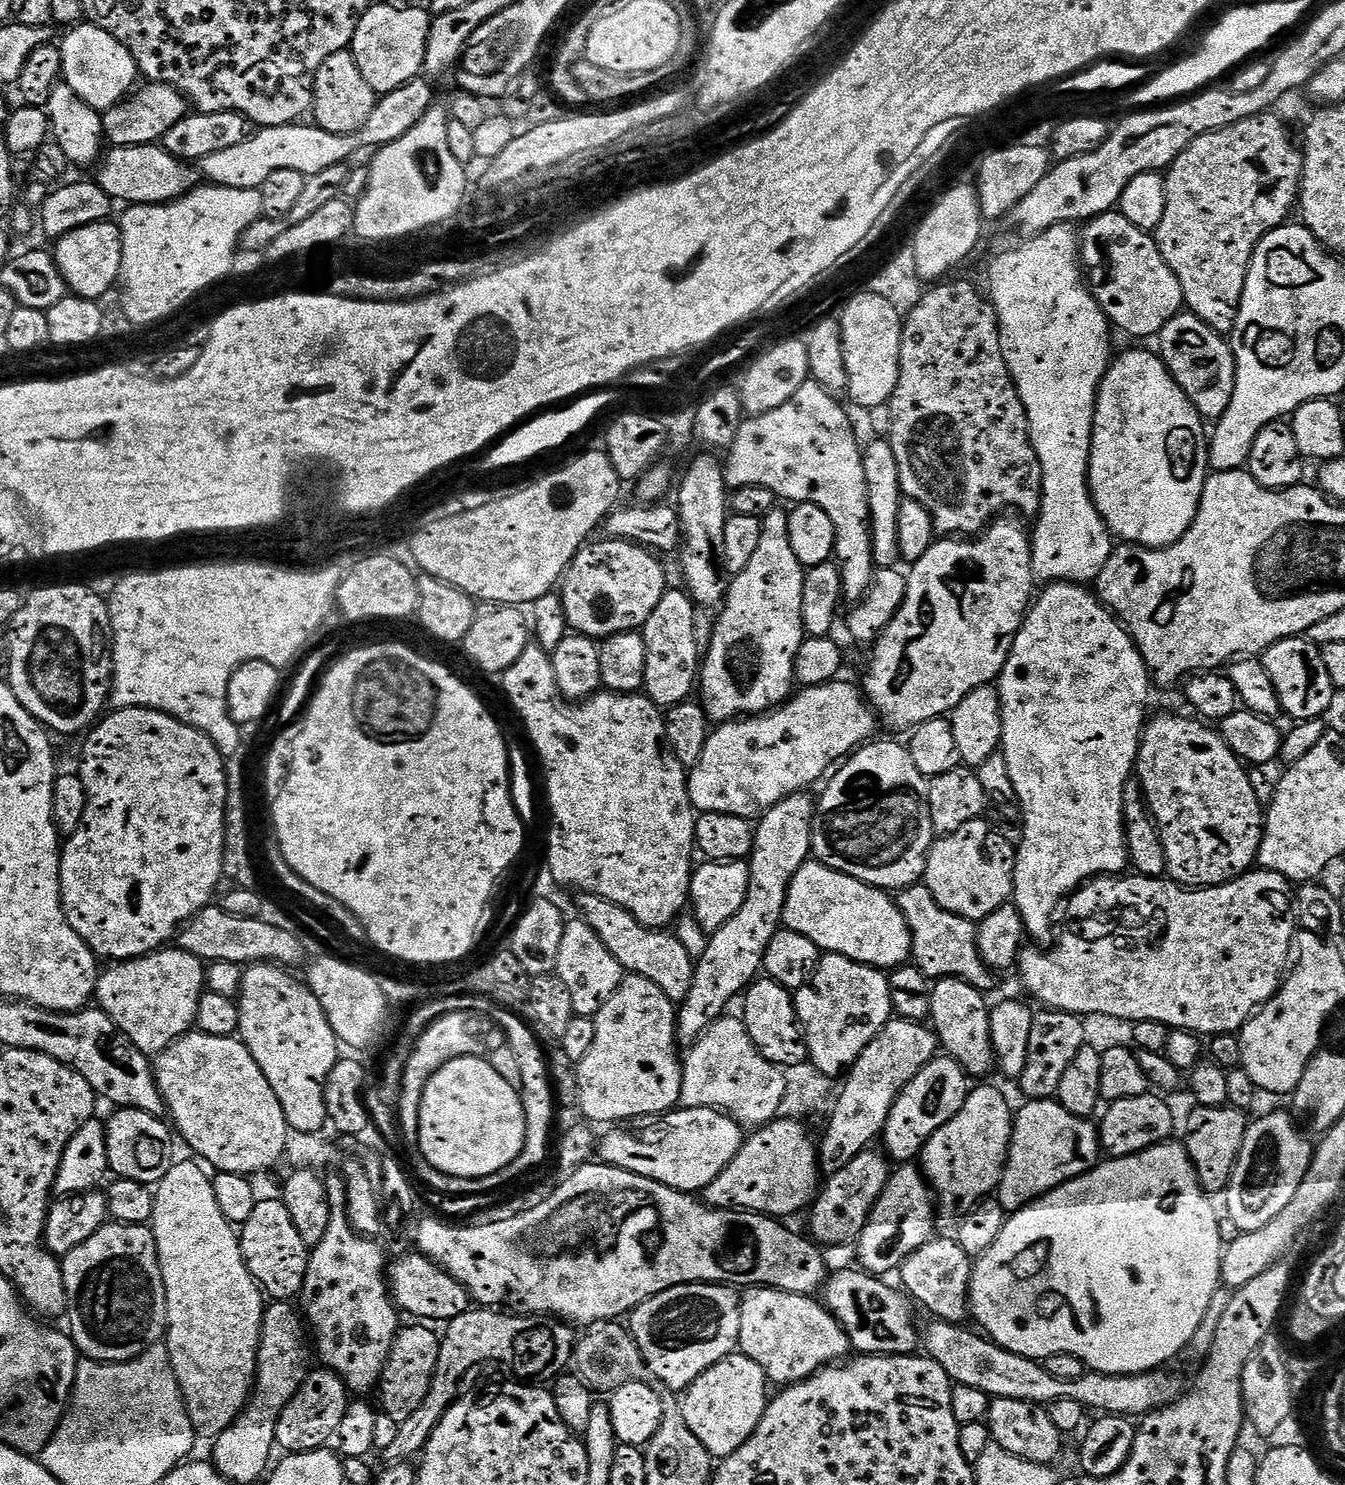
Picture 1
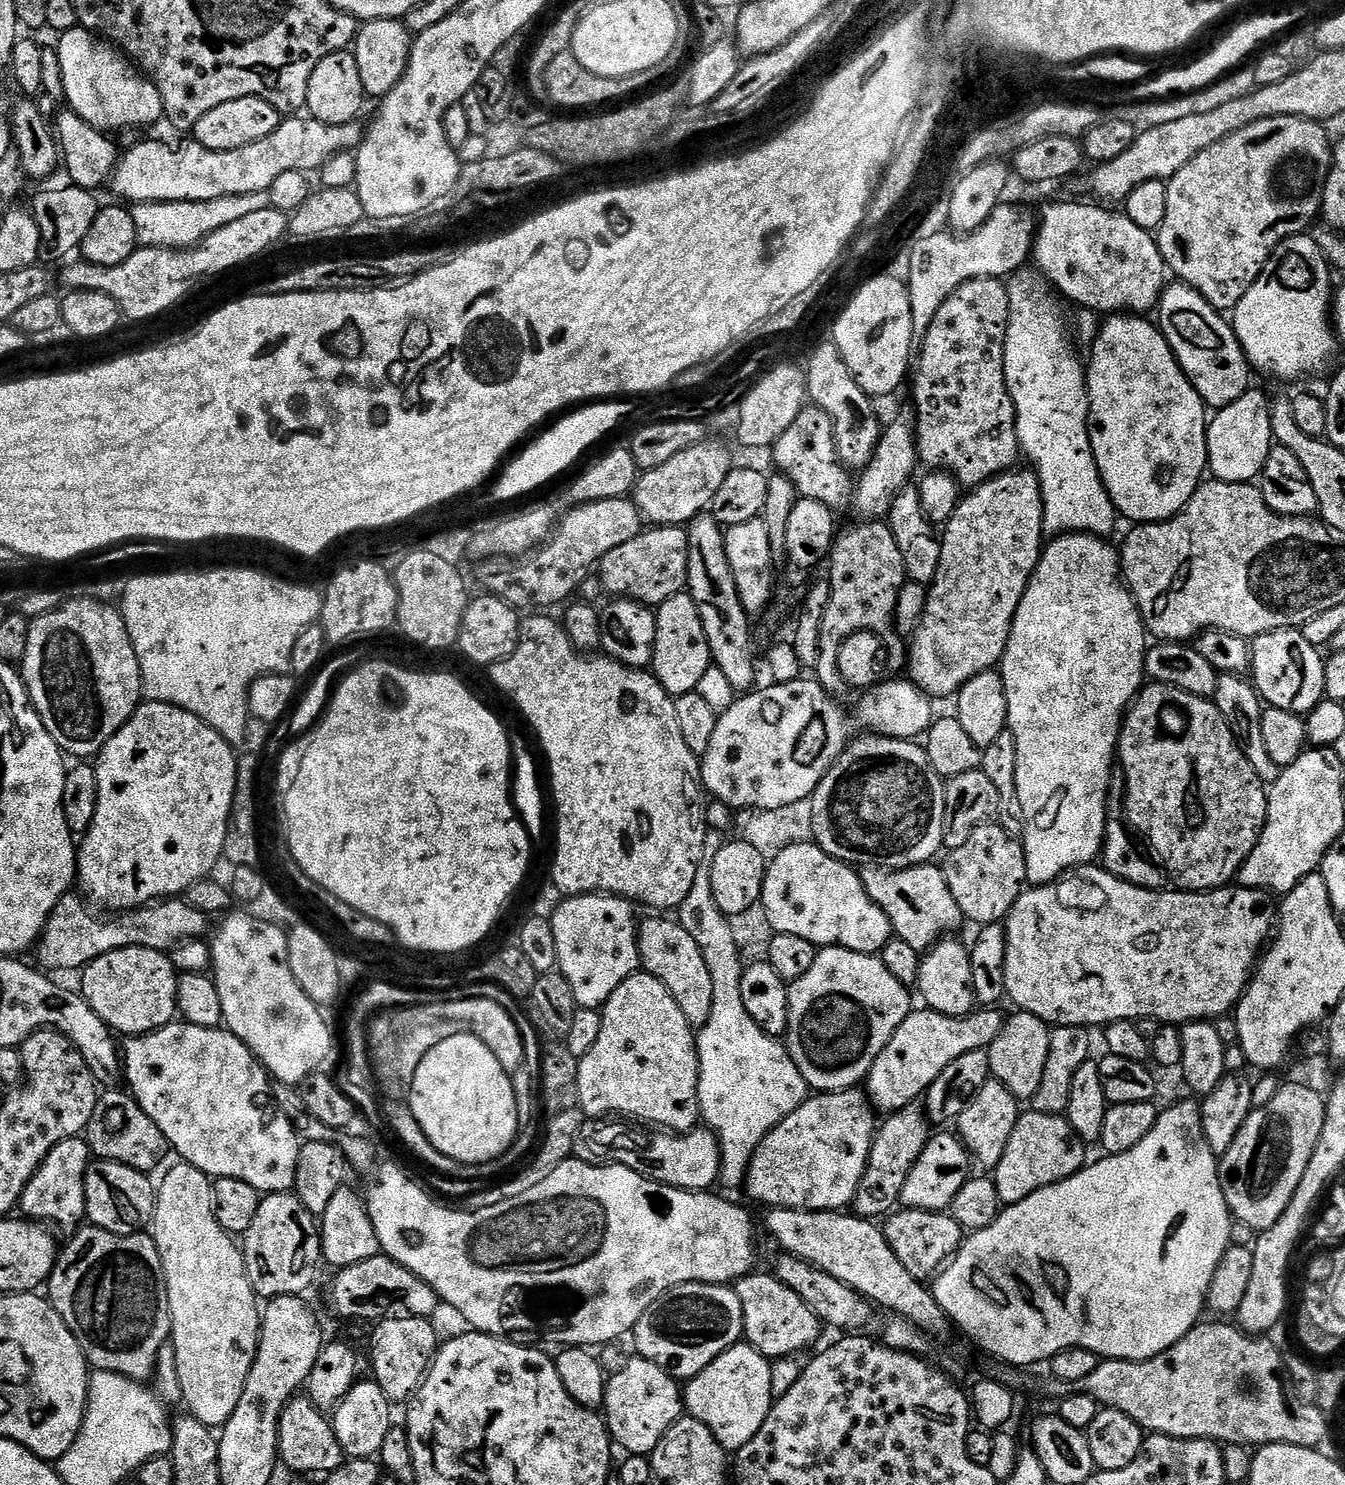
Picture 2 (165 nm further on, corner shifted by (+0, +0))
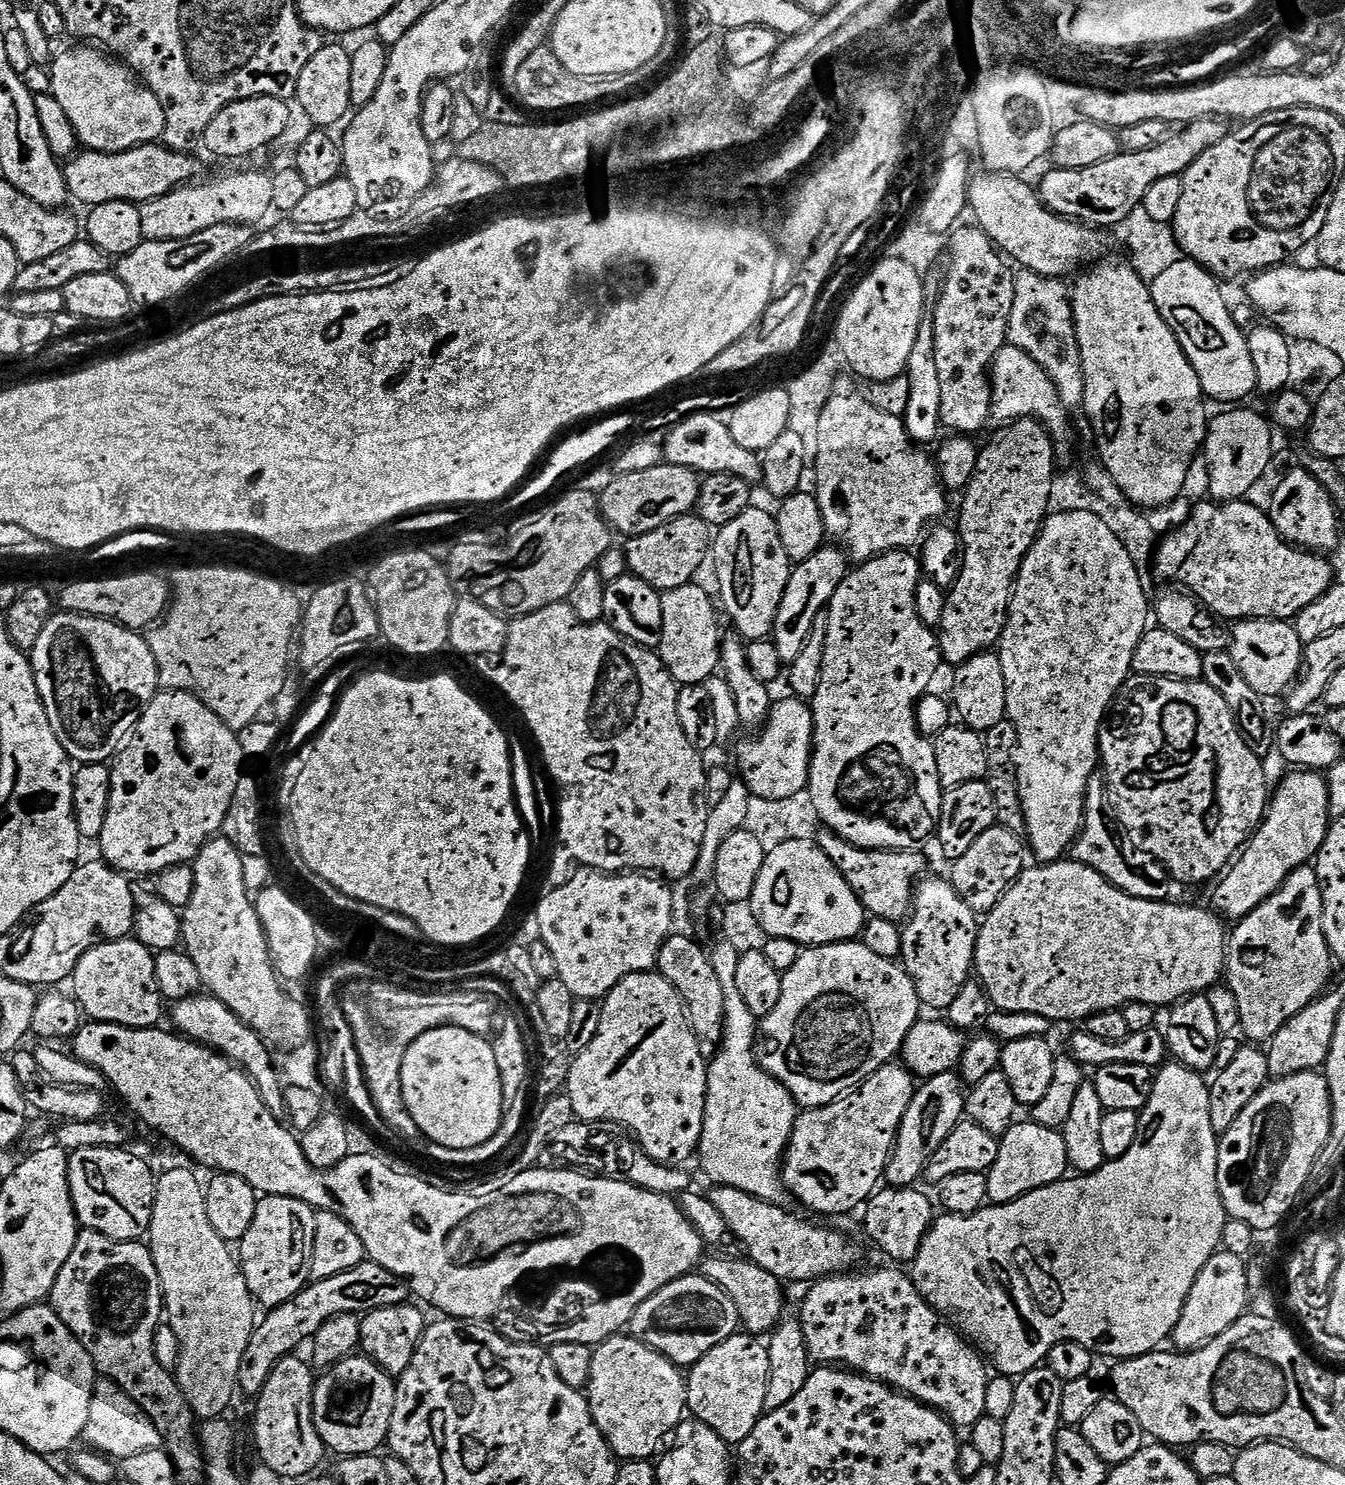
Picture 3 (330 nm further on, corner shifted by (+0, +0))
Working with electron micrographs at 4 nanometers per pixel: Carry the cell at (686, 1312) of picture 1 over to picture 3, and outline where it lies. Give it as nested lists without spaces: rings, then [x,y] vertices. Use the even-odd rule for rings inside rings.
[[[689,1274],[662,1286],[632,1316],[630,1332],[677,1366],[697,1364],[714,1346],[737,1335],[740,1315],[732,1299],[702,1274]]]

